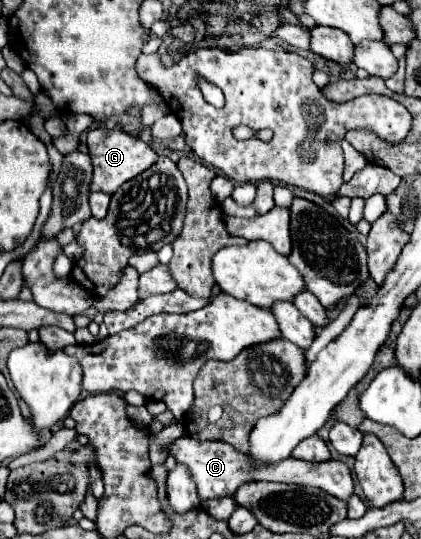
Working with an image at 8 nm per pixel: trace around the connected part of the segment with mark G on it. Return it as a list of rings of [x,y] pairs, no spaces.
[[[92,128],[88,132],[88,152],[92,156],[94,164],[94,178],[92,178],[92,192],[106,192],[114,194],[124,182],[138,176],[142,170],[154,166],[158,160],[158,154],[142,140],[120,132],[120,130],[108,130],[108,128]]]

